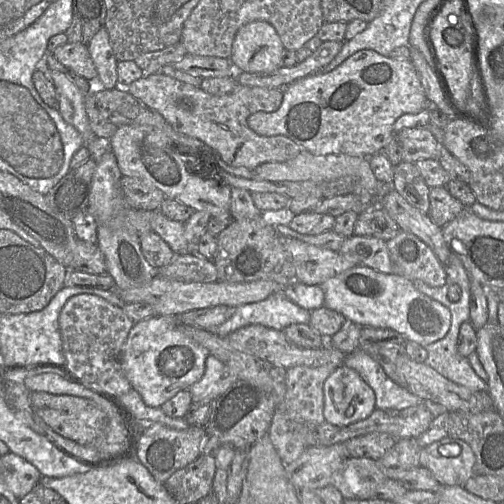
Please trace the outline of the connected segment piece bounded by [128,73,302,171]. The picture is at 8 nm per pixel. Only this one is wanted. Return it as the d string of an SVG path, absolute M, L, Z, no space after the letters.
M155 73L128 85L128 93L157 111L178 133L196 138L217 152L230 166L254 171L263 163L294 159L302 151L298 144L286 136L261 136L248 126L251 115L257 112L272 113L280 108L284 96L280 88L239 86L230 94L215 96L200 87Z

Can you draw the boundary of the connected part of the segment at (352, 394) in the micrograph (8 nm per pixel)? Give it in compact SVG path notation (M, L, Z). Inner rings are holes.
M341 365L325 380L323 416L326 422L347 426L366 419L375 409L374 391L357 371Z

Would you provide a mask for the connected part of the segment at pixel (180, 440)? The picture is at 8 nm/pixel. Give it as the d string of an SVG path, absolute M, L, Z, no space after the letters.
M160 423L145 424L138 438L135 456L157 481L165 484L175 471L184 468L201 455L203 439L206 436L204 427L189 426L177 430Z

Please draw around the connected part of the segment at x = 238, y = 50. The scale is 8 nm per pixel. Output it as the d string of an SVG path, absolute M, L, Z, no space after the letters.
M257 20L237 31L231 63L237 72L271 73L283 67L283 53L284 46L275 28Z

